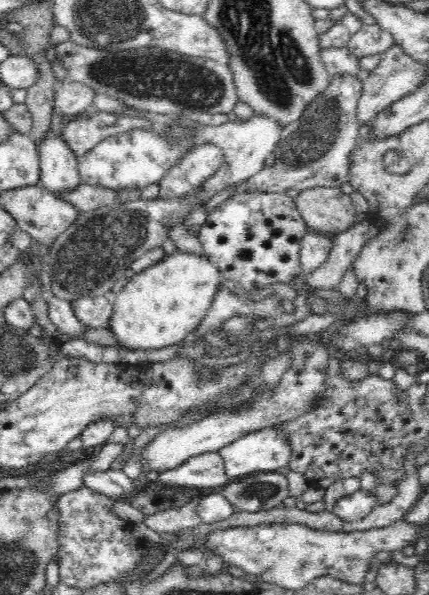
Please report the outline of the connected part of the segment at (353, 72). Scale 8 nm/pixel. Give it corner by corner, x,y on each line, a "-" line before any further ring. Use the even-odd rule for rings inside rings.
346,45
339,48
324,48
320,50
321,61
328,70
328,77
333,80
335,76
354,76
363,79
367,72
359,66
359,58
353,56

